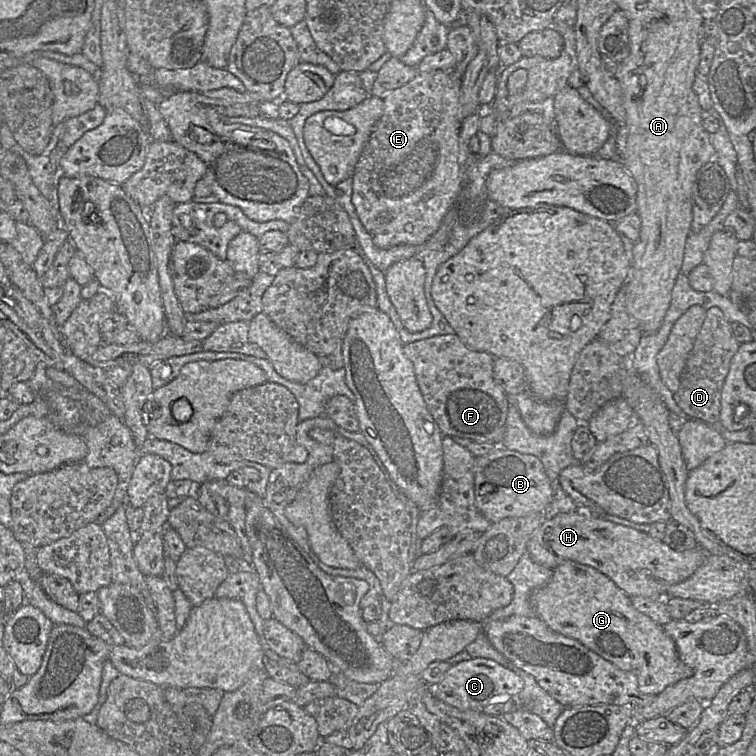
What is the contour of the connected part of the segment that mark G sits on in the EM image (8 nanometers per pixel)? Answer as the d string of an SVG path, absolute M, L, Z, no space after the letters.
M570 560L562 562L553 569L550 581L533 592L531 604L535 615L551 630L579 641L616 667L634 673L638 679L638 689L643 694L657 696L668 686L694 674L693 668L680 660L675 642L665 633L663 626L636 610L631 597L593 567Z

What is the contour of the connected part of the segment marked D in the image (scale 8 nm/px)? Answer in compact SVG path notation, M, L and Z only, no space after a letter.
M718 307L706 310L706 317L695 339L681 374L680 385L673 398L685 416L705 423L718 422L721 409L721 391L729 372L730 362L740 343L735 339L731 323Z

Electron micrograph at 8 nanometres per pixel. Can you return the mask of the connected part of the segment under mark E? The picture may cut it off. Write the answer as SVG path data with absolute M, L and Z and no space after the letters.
M437 70L433 72L418 72L415 77L388 93L384 98L383 114L374 126L372 133L365 144L356 163L352 179L352 203L366 232L371 236L374 245L380 249L390 249L400 245L420 246L432 237L440 227L442 219L462 188L462 172L459 164L459 96L461 88L461 75L455 71Z

